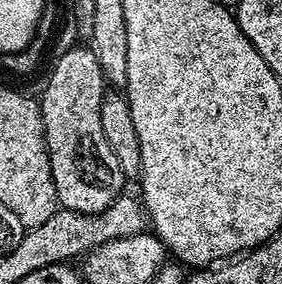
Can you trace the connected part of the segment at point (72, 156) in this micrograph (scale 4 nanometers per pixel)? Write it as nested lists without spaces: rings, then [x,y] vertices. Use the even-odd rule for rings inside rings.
[[[89,46],[70,47],[54,63],[46,88],[40,94],[42,128],[46,134],[46,148],[52,165],[52,181],[56,185],[58,202],[67,211],[95,215],[123,194],[127,179],[116,162],[116,153],[104,141],[100,129],[100,105],[104,94],[104,80],[100,61]]]

